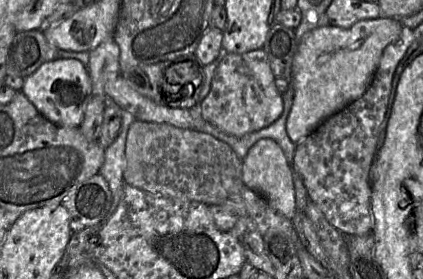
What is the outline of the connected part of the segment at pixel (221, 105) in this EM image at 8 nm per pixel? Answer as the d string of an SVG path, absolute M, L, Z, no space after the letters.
M262 48L227 54L218 65L208 95L198 105L201 117L223 132L242 137L261 130L282 114L284 103L275 85L275 76Z

